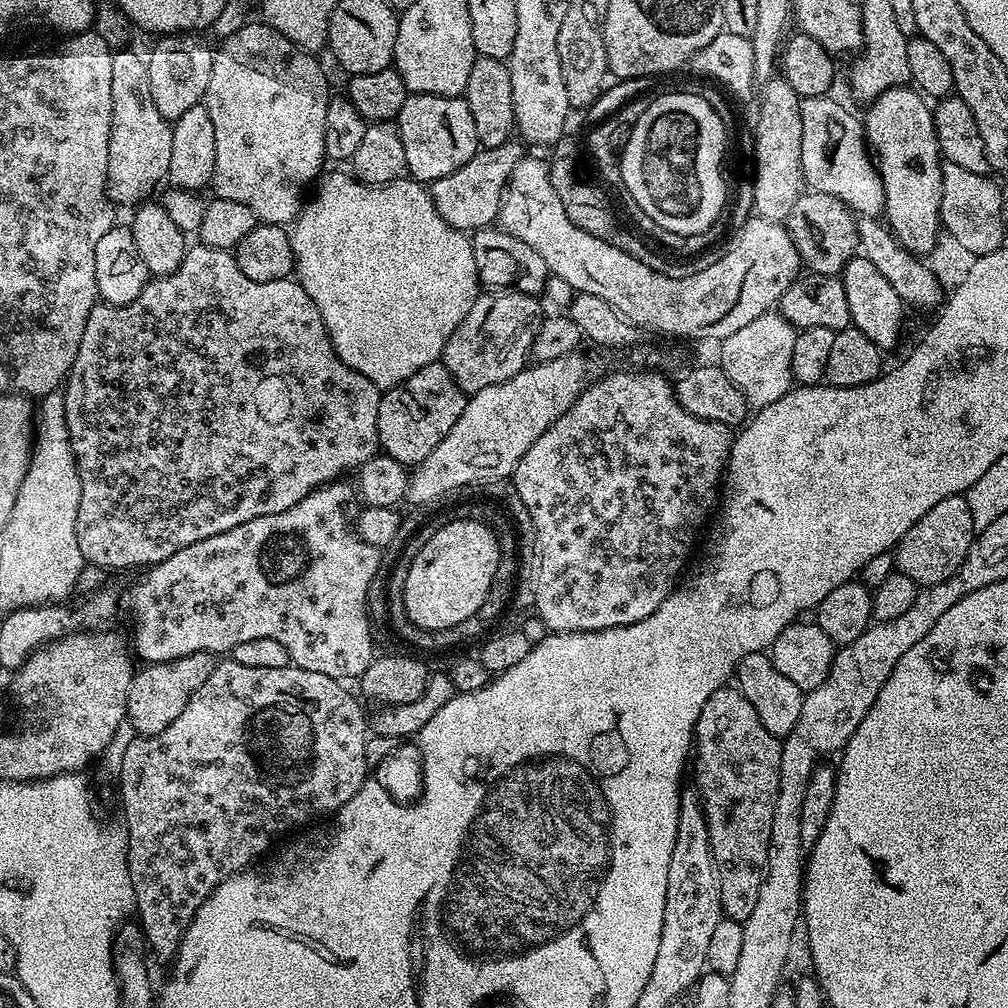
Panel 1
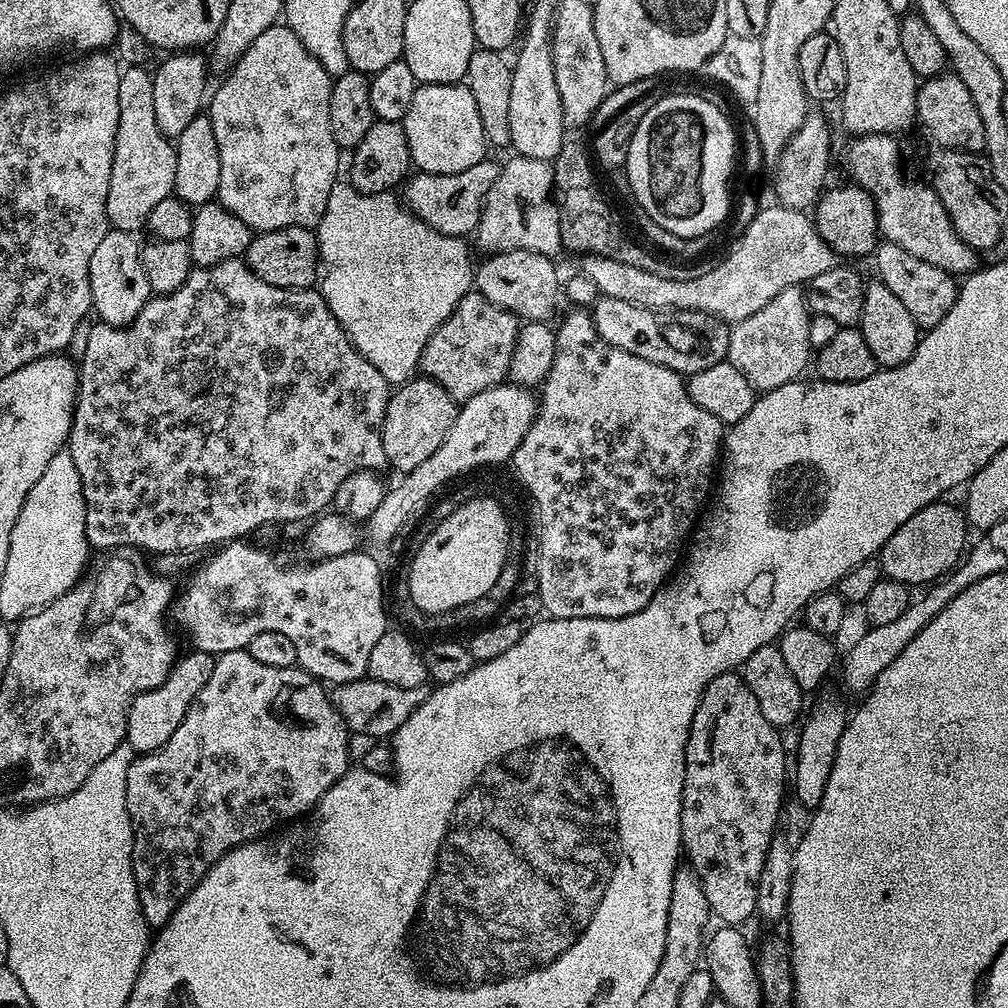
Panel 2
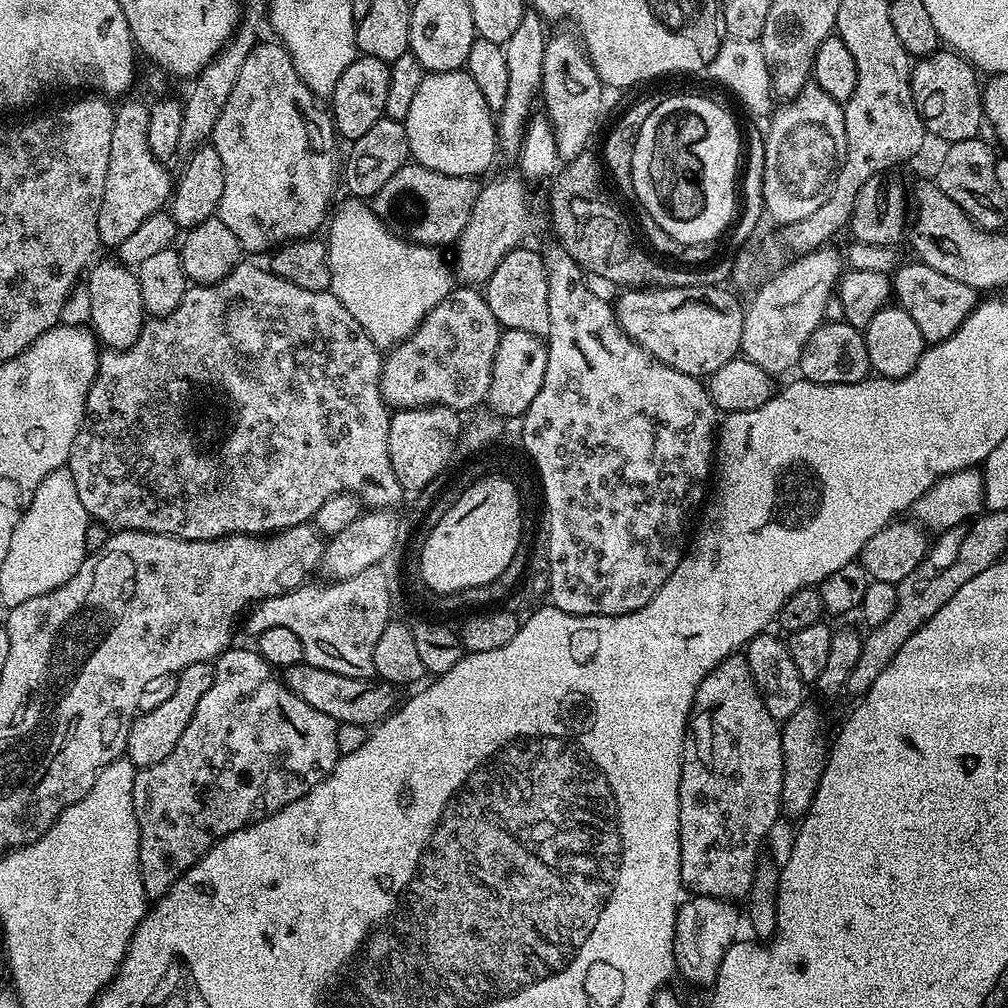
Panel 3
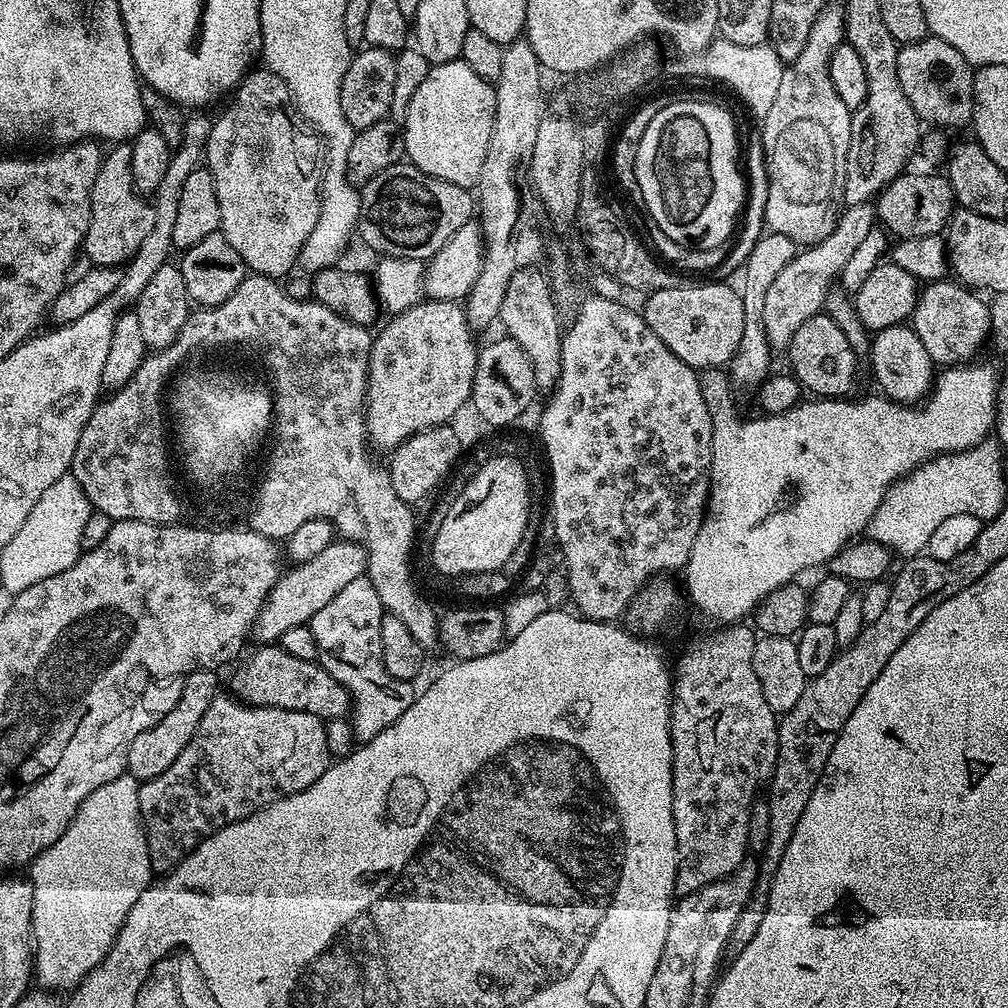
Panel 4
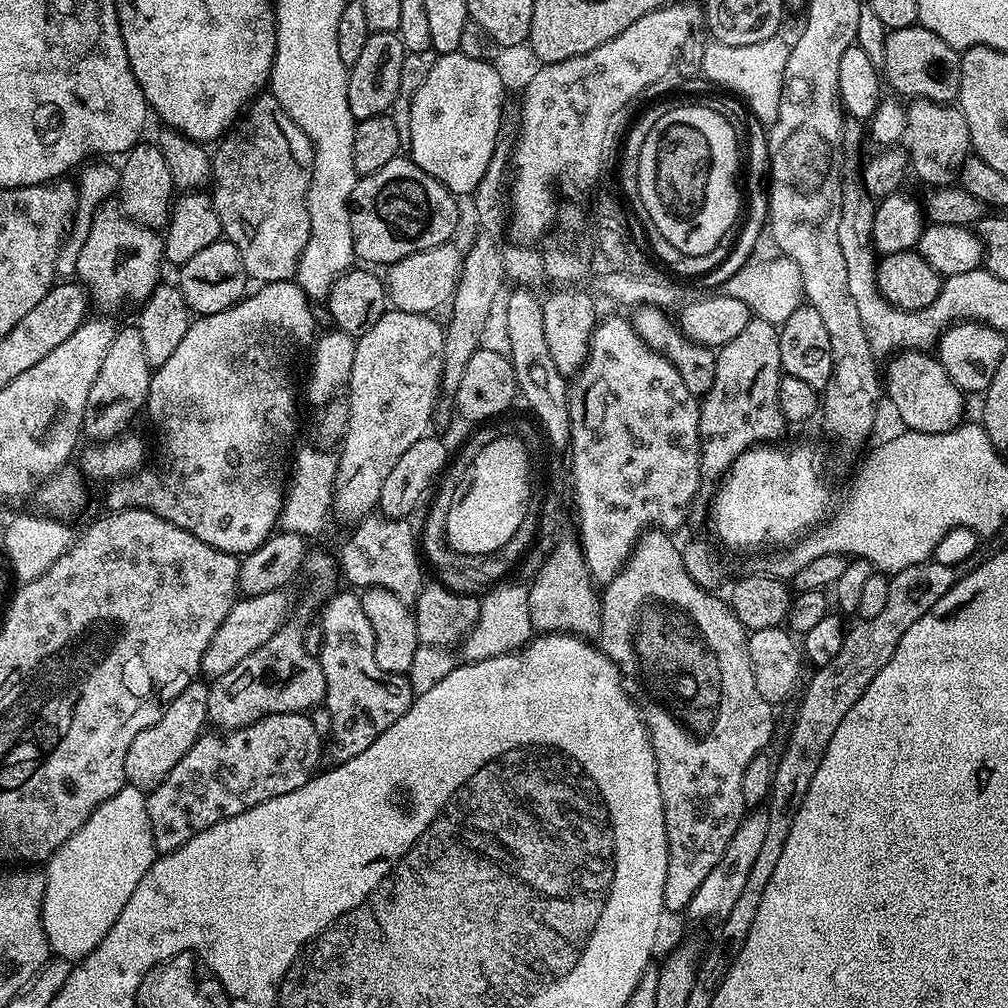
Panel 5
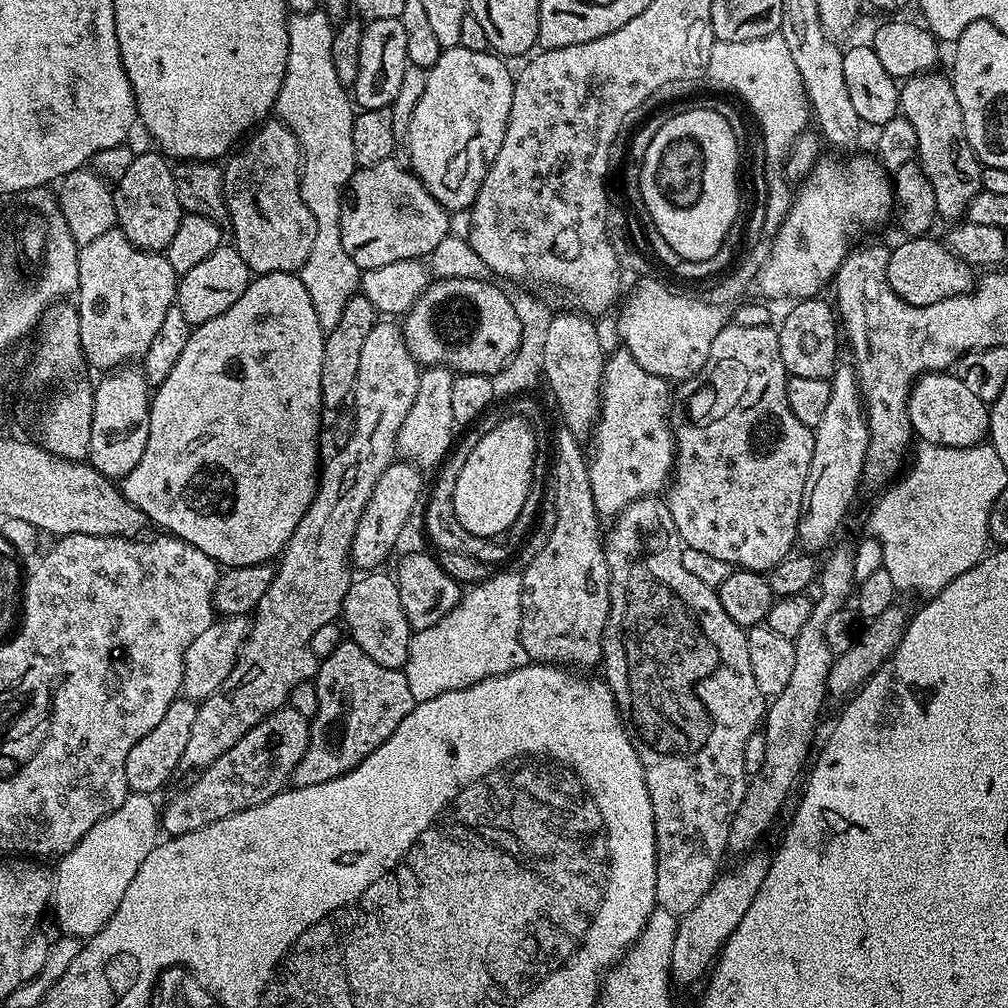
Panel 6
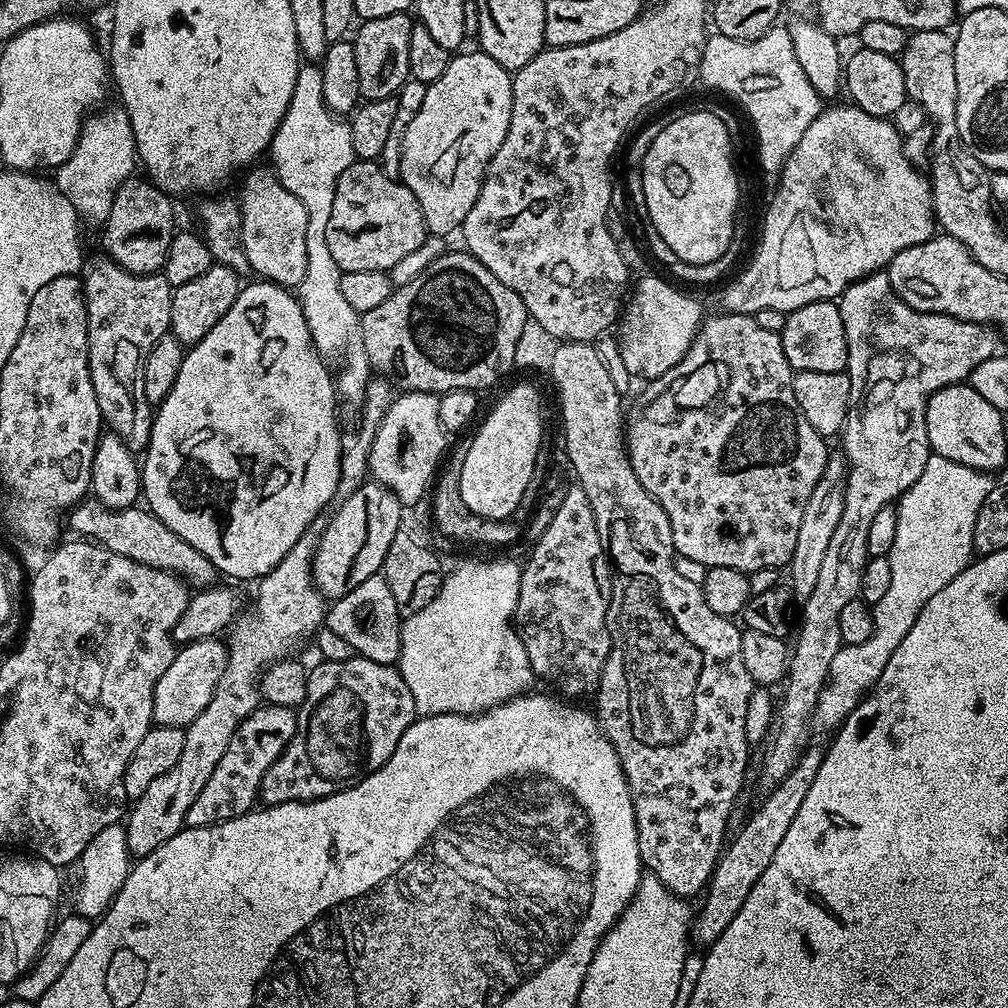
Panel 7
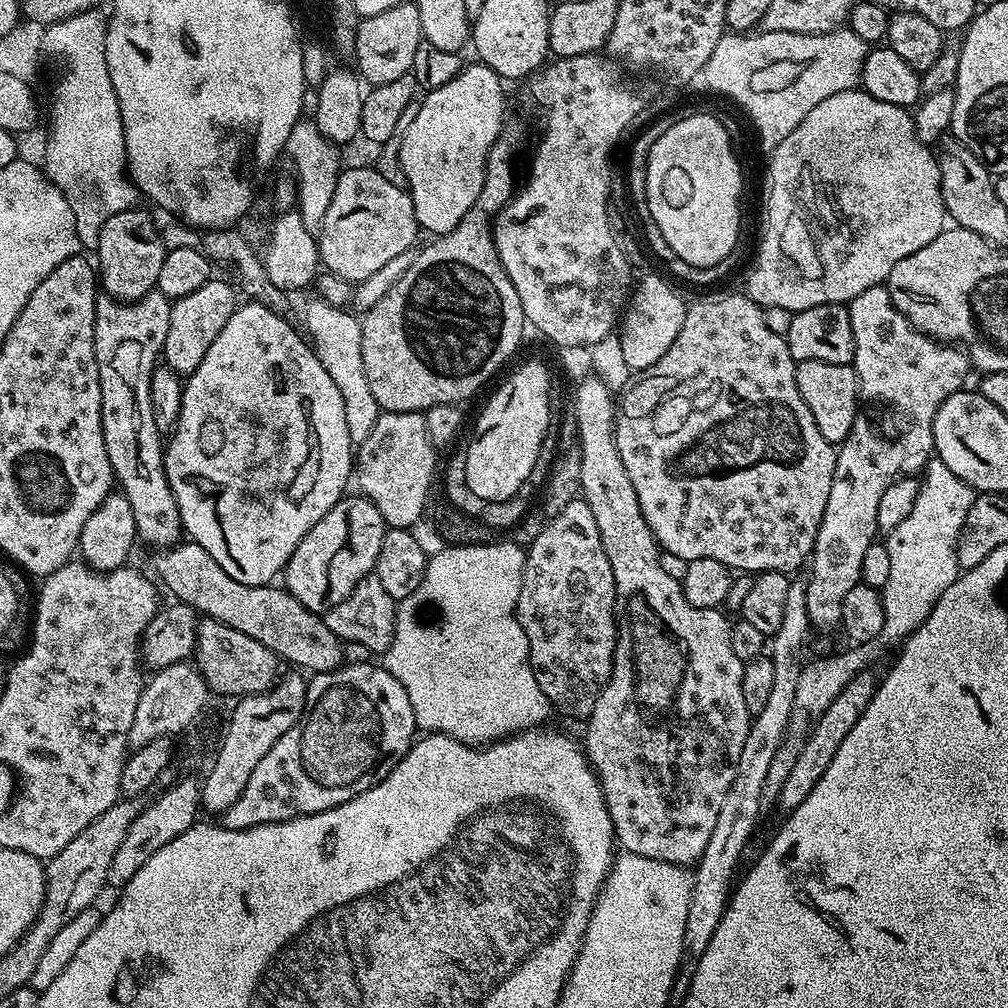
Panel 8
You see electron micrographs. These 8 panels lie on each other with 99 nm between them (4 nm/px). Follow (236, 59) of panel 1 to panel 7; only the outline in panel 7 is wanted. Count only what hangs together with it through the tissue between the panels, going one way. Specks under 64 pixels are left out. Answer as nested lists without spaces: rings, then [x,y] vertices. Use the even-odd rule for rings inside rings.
[[[271,167],[255,168],[247,173],[238,195],[242,230],[239,247],[261,281],[289,290],[299,289],[306,275],[306,206],[282,186]]]

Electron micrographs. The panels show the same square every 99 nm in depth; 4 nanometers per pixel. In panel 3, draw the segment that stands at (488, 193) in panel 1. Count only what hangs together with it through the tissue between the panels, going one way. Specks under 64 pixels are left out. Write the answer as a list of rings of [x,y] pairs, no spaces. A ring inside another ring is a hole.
[[[409,162],[389,178],[386,186],[371,197],[370,203],[376,217],[403,240],[443,249],[444,244],[455,245],[462,230],[466,230],[481,187],[481,181],[475,176],[451,176]]]

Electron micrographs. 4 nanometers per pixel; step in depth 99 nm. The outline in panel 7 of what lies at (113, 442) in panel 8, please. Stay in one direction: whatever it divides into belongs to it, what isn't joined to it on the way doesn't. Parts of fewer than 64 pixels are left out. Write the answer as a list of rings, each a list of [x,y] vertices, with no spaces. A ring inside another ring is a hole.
[[[99,255],[93,260],[91,257],[82,269],[90,378],[94,382],[94,394],[98,398],[101,421],[114,435],[122,438],[122,442],[131,452],[140,454],[148,447],[154,415],[153,405],[146,402],[146,394],[142,390],[142,370],[146,366],[146,358],[150,358],[150,350],[154,350],[154,342],[158,342],[158,338],[169,335],[172,327],[170,310],[174,285],[163,274],[139,276],[118,266],[118,262],[114,262],[111,256]]]

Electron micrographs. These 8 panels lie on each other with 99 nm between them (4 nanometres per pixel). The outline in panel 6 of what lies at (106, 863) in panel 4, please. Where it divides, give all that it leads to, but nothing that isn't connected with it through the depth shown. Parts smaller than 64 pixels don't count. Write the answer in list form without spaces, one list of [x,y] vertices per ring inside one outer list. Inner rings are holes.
[[[130,794],[124,799],[122,806],[114,810],[114,814],[102,818],[102,822],[95,824],[84,835],[82,842],[74,846],[74,850],[59,857],[57,864],[60,865],[54,868],[55,884],[52,890],[51,907],[54,912],[56,908],[56,920],[60,923],[59,931],[63,935],[87,938],[98,934],[98,930],[102,930],[106,922],[110,922],[114,910],[118,910],[122,902],[122,894],[126,894],[134,874],[138,874],[138,866],[146,862],[146,854],[150,854],[150,850],[154,850],[158,843],[156,832],[158,833],[160,812],[158,804],[152,800],[155,799],[148,794]]]

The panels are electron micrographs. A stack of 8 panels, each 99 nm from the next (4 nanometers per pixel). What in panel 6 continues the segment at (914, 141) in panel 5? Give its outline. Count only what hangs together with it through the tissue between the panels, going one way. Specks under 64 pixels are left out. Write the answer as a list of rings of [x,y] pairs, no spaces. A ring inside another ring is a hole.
[[[940,70],[909,76],[900,84],[900,112],[910,122],[916,135],[916,156],[920,169],[926,178],[930,178],[937,217],[941,221],[959,221],[968,211],[970,198],[981,191],[982,165],[966,138],[962,106],[958,106],[951,79],[945,73],[943,76]]]

